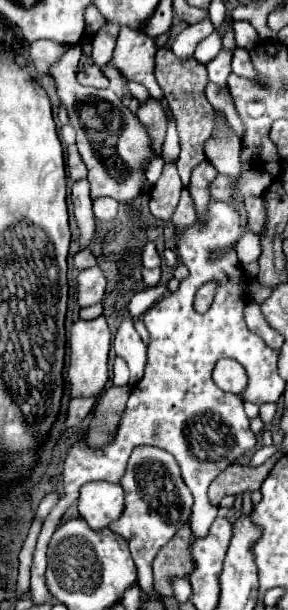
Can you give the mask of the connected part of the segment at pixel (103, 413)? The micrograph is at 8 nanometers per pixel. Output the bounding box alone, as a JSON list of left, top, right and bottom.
[89,386,131,446]

